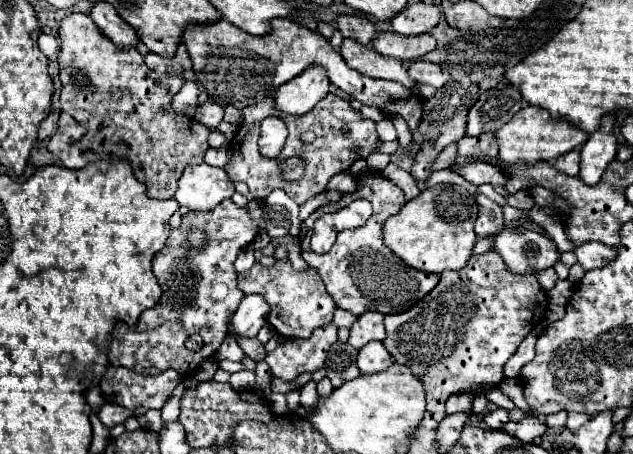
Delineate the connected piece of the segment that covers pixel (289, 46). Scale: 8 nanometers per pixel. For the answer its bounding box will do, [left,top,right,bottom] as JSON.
[183,19,425,145]

